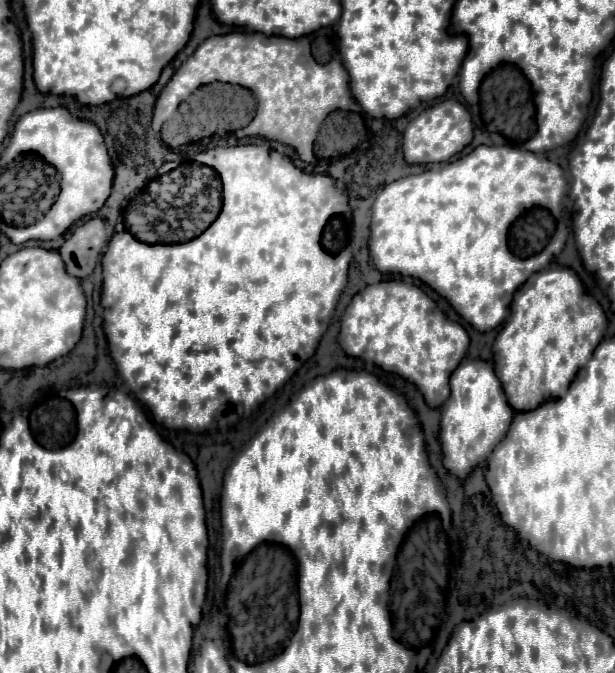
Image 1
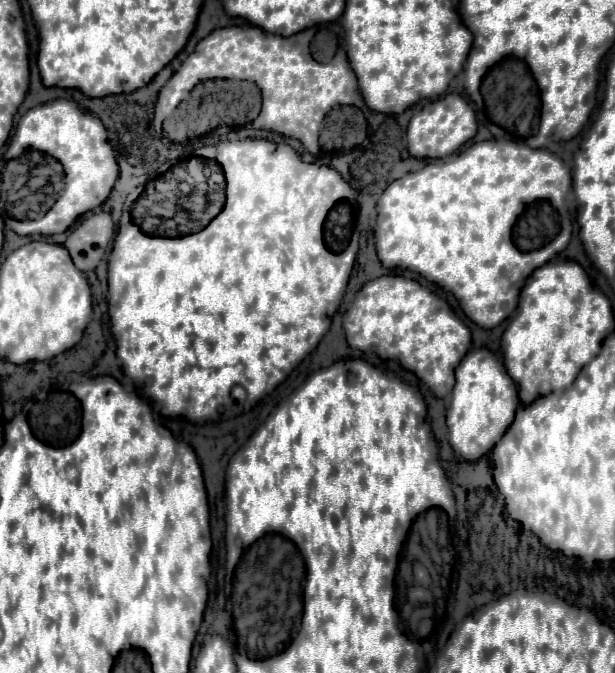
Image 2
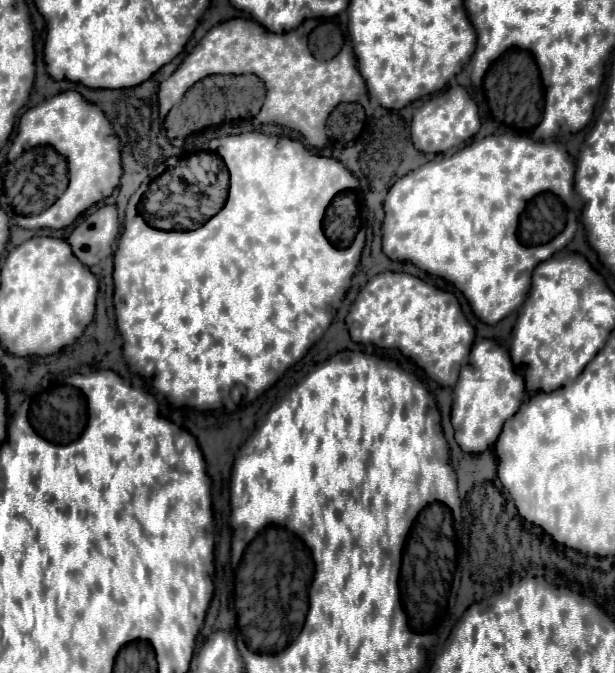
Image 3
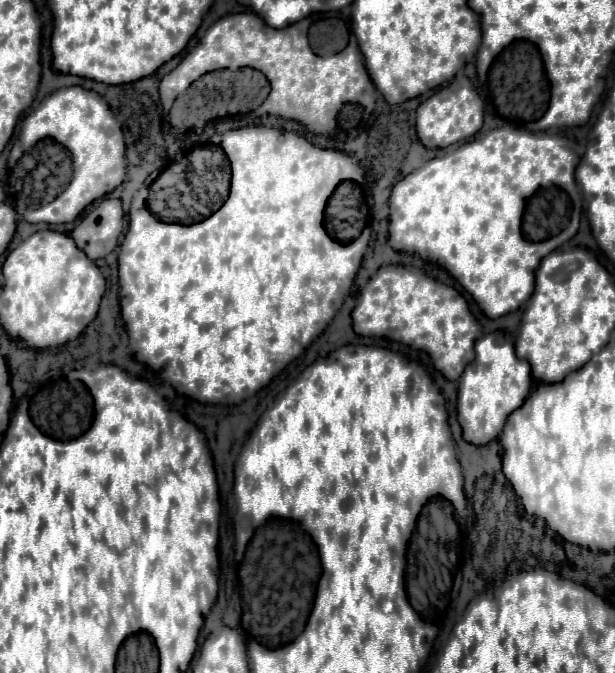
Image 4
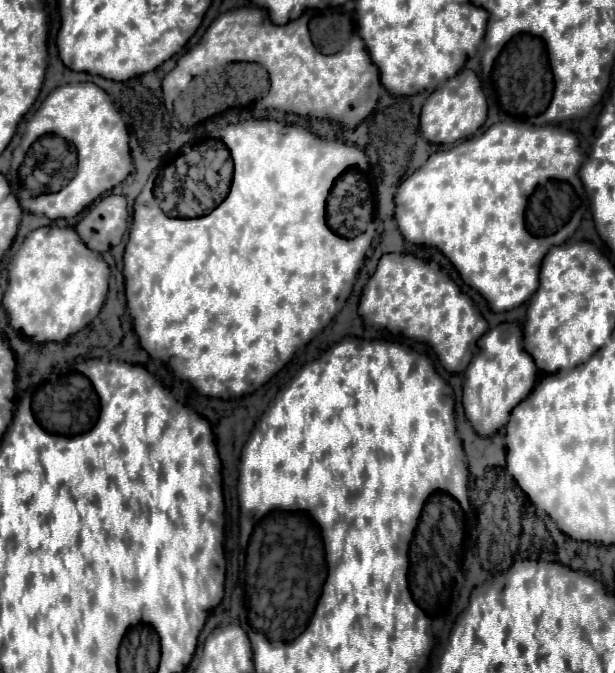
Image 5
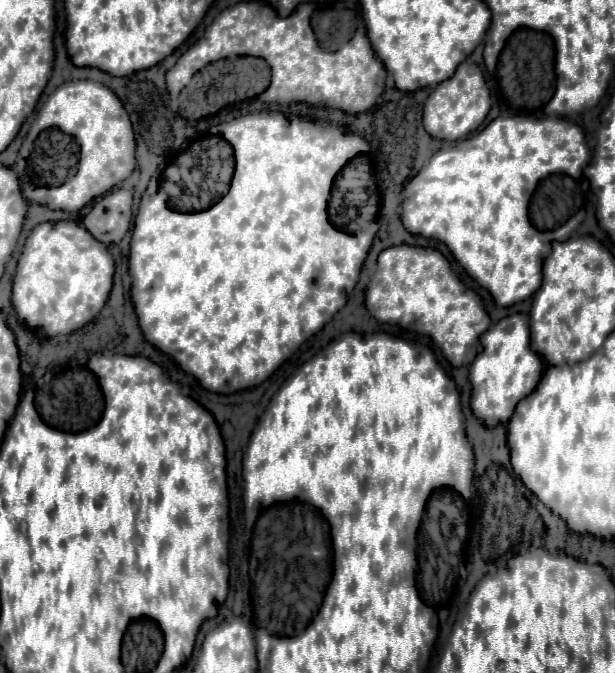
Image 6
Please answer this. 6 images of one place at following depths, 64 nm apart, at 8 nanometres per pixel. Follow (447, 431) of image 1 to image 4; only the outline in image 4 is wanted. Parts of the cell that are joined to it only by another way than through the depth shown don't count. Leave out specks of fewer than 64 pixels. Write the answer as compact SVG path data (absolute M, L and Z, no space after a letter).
M496 330L480 338L476 342L476 358L468 364L458 384L458 420L464 428L464 438L480 446L494 440L506 418L520 408L524 398L530 394L532 386L532 368L528 360L516 356L514 342L506 332Z

